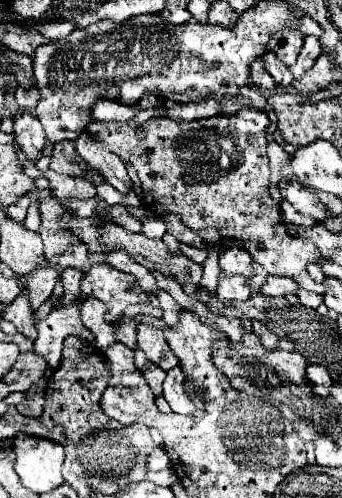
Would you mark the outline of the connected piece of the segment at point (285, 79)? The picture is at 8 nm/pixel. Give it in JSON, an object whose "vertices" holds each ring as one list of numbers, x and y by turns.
{"vertices":[[266,50,264,56,262,56,262,60,264,60,264,66,266,66,268,74,276,80,278,86,284,86,284,88,286,88,286,86,292,84,292,72,290,72,290,68,284,66,284,64,276,58,276,54,272,54,272,50]]}

